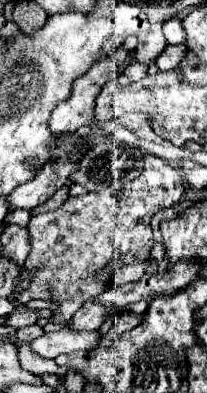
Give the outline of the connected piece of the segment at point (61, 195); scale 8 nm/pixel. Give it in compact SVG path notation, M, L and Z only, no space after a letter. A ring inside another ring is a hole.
M63 186L45 203L39 205L32 210L32 216L36 216L42 212L54 211L58 209L69 197L69 188Z

